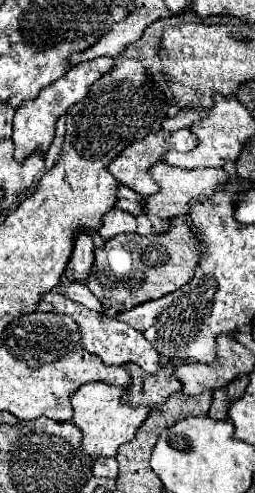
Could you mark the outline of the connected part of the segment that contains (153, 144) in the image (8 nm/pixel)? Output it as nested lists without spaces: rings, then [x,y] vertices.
[[[161,130],[161,134],[149,134],[147,138],[137,140],[133,146],[127,146],[125,152],[119,154],[119,156],[109,164],[107,170],[109,170],[123,186],[129,186],[131,190],[135,190],[135,192],[139,192],[139,194],[143,194],[143,196],[151,196],[151,194],[155,194],[155,192],[159,190],[159,186],[157,186],[157,182],[151,178],[149,168],[151,168],[155,162],[159,162],[159,160],[163,158],[163,154],[169,152],[169,150],[189,152],[189,150],[193,150],[195,146],[197,146],[197,136],[191,134],[191,130],[177,130],[177,132],[173,132],[173,134]]]

